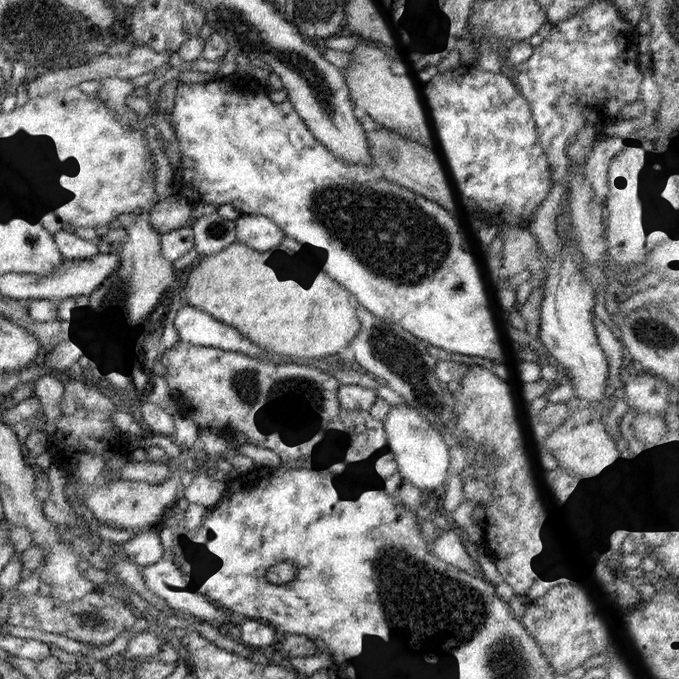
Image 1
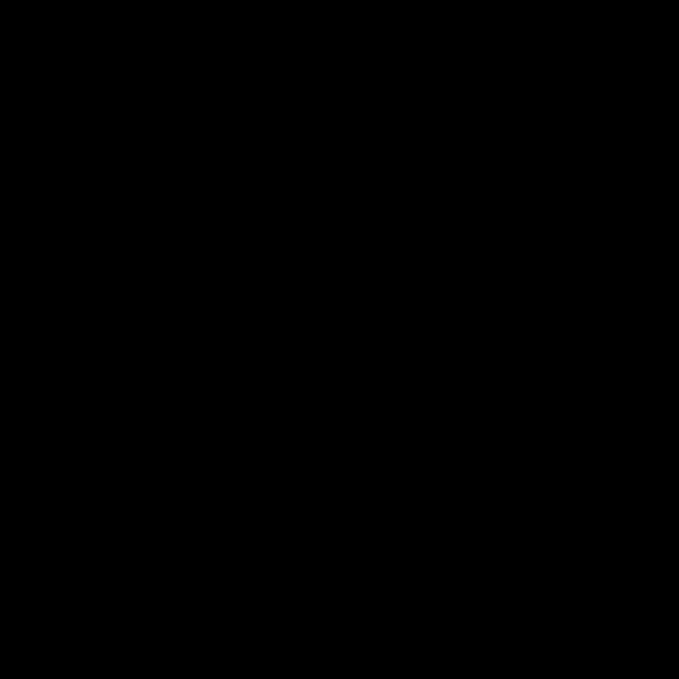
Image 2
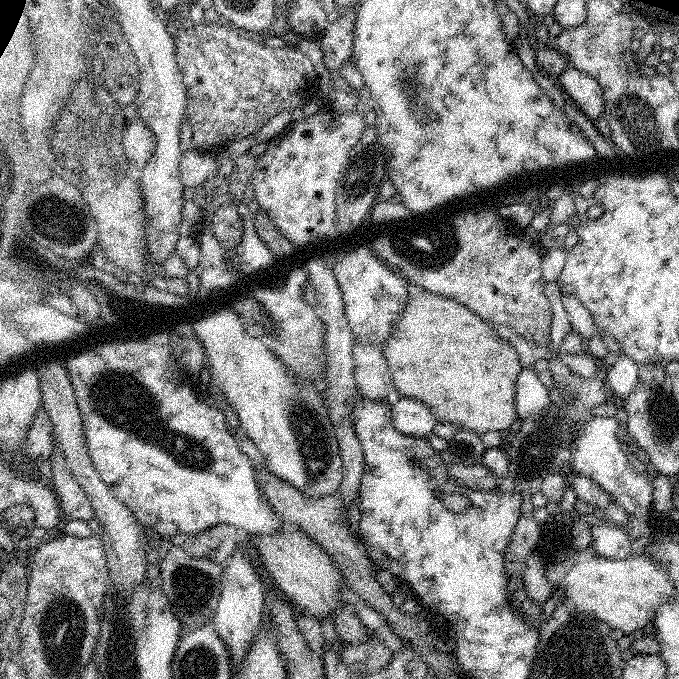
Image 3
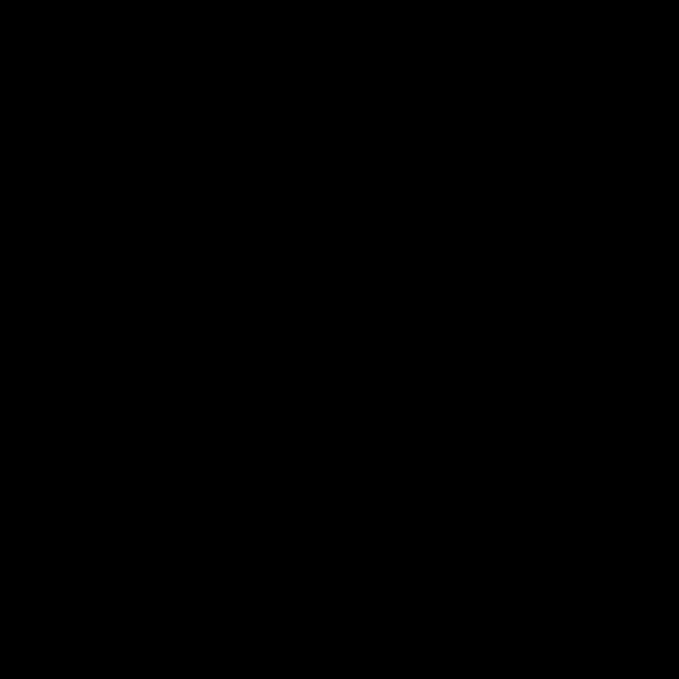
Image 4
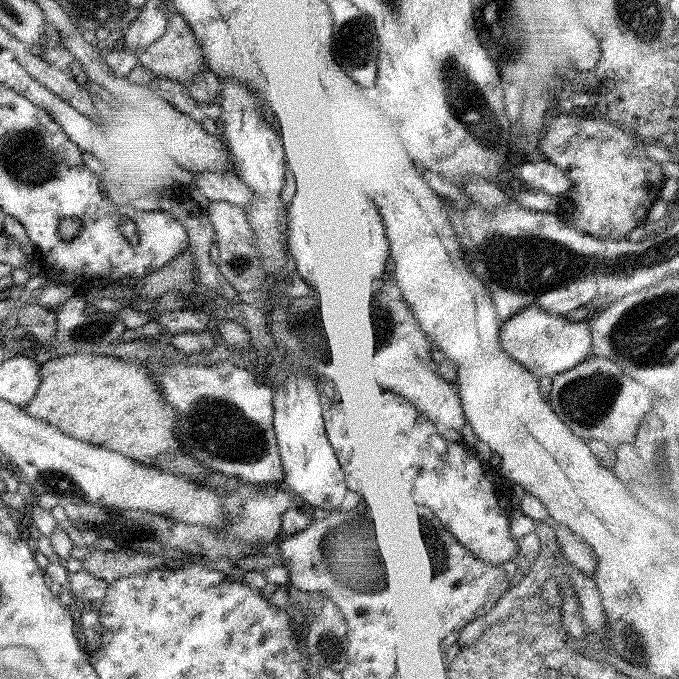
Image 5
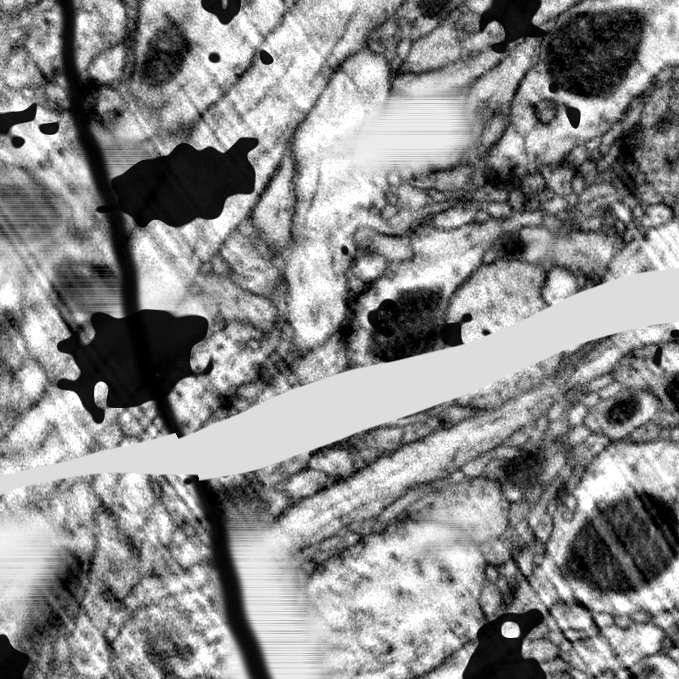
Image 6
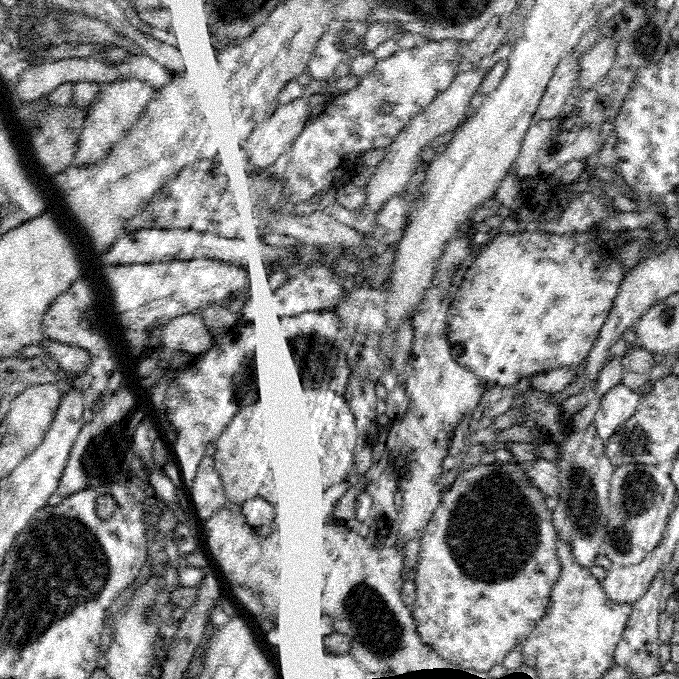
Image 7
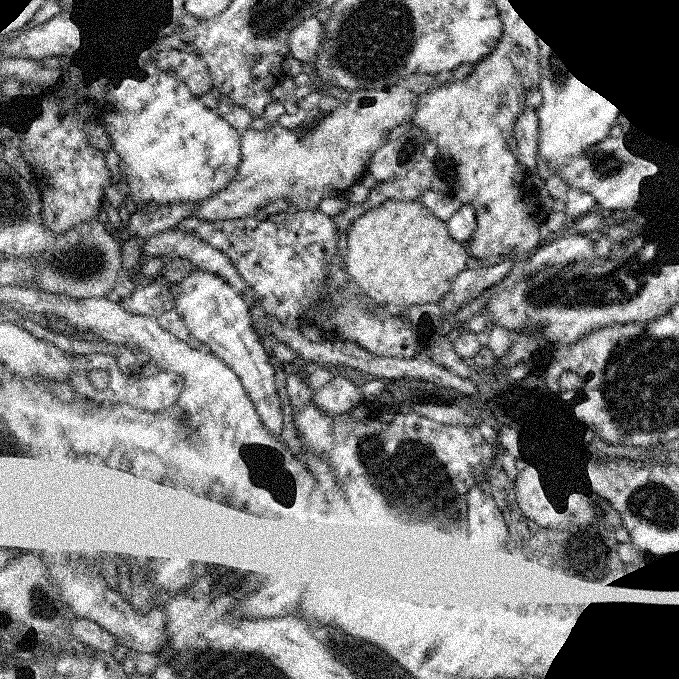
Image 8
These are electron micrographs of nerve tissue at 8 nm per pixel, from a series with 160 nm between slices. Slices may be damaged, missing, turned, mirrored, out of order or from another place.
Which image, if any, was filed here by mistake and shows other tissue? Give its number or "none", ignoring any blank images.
none

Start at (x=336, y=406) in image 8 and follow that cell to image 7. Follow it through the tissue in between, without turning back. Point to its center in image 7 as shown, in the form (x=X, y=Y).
(x=186, y=332)

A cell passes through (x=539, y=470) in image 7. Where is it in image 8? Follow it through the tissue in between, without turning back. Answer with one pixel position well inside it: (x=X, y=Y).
(x=304, y=41)

